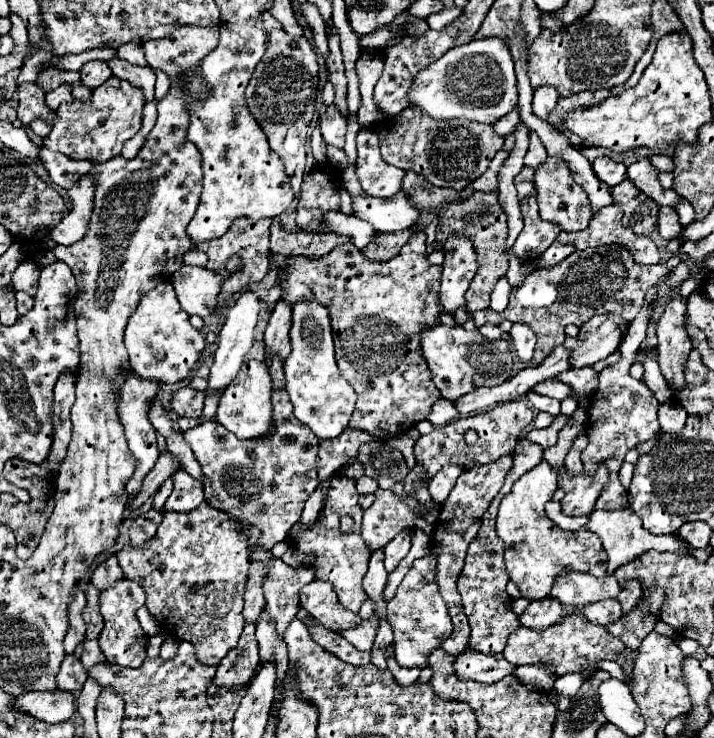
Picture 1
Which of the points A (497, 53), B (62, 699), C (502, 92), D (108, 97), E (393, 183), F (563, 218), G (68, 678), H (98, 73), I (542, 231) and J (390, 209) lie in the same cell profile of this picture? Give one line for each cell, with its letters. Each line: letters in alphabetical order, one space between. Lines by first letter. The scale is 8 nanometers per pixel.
A C
B
D
E
F
G
H
I
J

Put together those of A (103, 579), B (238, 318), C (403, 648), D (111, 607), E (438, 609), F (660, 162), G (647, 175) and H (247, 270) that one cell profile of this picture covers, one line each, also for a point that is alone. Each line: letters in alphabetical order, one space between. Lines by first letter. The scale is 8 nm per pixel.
A
B
C E
D
F
G
H

